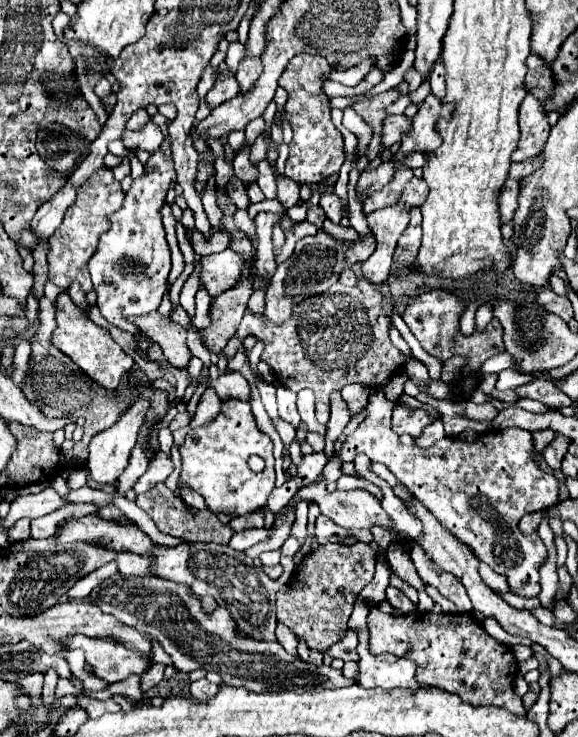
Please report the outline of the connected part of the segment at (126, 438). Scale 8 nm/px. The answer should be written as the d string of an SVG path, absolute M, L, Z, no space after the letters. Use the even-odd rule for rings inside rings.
M137 400L129 410L127 414L123 414L123 418L113 424L111 428L99 432L97 436L93 436L93 440L89 442L89 460L87 460L87 468L89 468L89 474L91 478L97 482L97 484L115 484L117 478L123 474L123 470L127 468L129 464L129 458L131 458L131 450L137 442L137 432L143 424L143 418L145 418L145 412L149 408L149 400Z

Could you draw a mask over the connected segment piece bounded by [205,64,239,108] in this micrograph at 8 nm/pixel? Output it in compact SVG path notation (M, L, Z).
M221 64L219 72L223 72L223 78L219 78L219 80L215 82L215 86L213 86L213 88L207 92L207 96L205 96L205 100L207 100L207 104L209 104L211 108L215 108L215 106L219 106L219 104L235 98L235 94L239 94L237 80L235 80L233 74L227 74L225 64Z

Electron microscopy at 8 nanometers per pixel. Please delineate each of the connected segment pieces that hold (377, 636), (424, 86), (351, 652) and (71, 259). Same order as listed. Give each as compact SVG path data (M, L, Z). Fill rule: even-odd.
M371 610L367 622L369 650L373 654L389 652L413 660L417 664L415 678L419 684L457 694L463 702L473 706L499 706L525 718L527 710L521 698L513 692L517 660L509 646L485 634L485 628L475 622L473 614L435 614L417 610L411 614L391 616Z
M423 81L420 87L412 93L409 93L411 103L420 106L425 98L430 94L430 83Z
M347 630L347 634L345 634L345 638L339 642L339 644L333 644L329 650L327 650L327 654L331 654L333 658L341 658L341 660L359 660L359 656L357 656L357 634L355 632L351 632L351 630Z
M109 168L97 170L81 188L77 194L77 202L67 208L67 214L61 222L61 226L51 236L51 252L49 252L49 280L57 284L61 290L65 290L71 282L79 282L83 292L91 292L91 280L87 274L87 262L91 254L95 254L99 236L111 226L109 216L123 206L123 190L119 182L113 178L113 172Z

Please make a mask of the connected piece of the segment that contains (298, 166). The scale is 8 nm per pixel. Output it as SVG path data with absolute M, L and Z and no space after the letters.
M299 54L291 58L287 70L279 78L279 86L287 90L289 100L285 104L285 118L293 128L293 142L289 144L289 158L285 164L285 176L293 182L319 184L331 174L337 174L343 166L343 136L331 122L331 102L323 92L325 76L335 68L323 58L313 54Z

